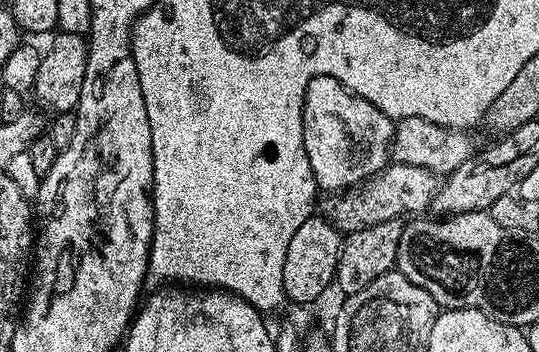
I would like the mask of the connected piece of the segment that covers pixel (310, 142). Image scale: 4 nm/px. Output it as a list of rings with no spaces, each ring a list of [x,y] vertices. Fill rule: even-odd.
[[[316,76],[308,84],[302,109],[302,147],[306,153],[308,164],[312,168],[314,178],[318,182],[319,191],[337,191],[372,178],[391,161],[390,145],[394,139],[395,123],[376,104],[364,100],[354,94],[340,80],[332,76]]]

